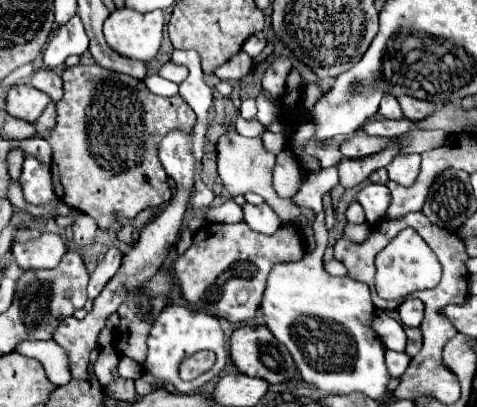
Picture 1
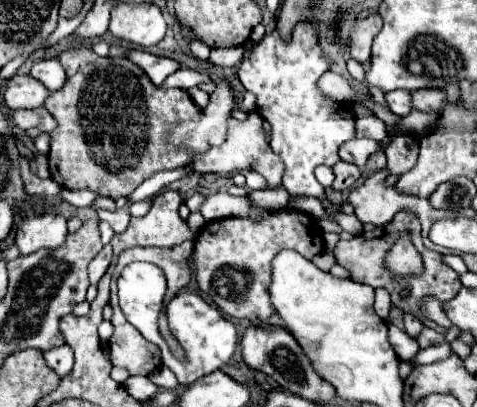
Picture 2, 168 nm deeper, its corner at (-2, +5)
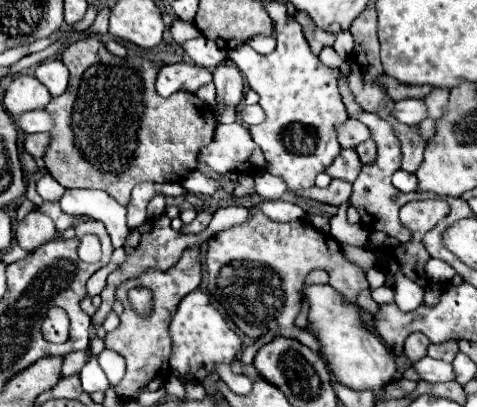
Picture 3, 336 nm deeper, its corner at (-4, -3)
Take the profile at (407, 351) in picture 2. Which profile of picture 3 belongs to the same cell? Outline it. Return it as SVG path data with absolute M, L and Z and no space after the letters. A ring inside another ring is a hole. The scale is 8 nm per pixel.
M420 358L416 364L412 364L412 368L420 374L422 380L428 382L448 382L454 380L454 372L452 372L452 364L442 362L442 360L434 360L434 358Z

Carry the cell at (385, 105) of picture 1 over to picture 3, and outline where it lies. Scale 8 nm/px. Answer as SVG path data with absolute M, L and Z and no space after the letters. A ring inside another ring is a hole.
M406 98L406 100L396 102L392 114L396 116L396 120L400 120L402 124L408 124L408 126L416 126L418 122L422 122L428 116L424 102L416 100L416 98Z

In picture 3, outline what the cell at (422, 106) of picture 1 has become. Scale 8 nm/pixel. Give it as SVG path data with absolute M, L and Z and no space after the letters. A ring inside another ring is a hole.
M434 88L426 98L424 98L424 104L428 108L428 116L432 120L438 120L442 114L444 114L444 108L448 104L448 88Z

